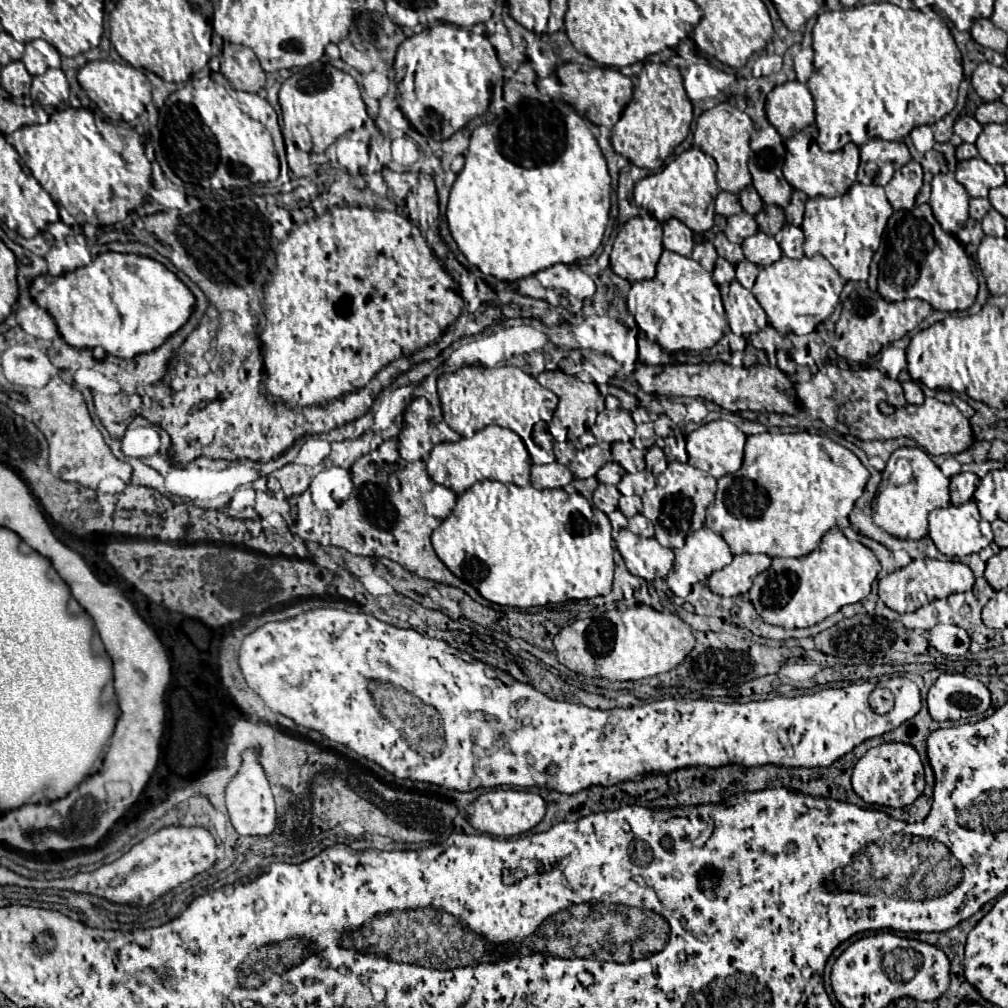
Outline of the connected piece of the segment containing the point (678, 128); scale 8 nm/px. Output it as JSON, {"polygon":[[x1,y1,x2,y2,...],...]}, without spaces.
{"polygon":[[646,62,638,76,634,98,626,106,618,124,612,128,612,146,638,168,658,170,672,150,684,142,690,132,690,124,692,102,686,96,680,70,662,62]]}

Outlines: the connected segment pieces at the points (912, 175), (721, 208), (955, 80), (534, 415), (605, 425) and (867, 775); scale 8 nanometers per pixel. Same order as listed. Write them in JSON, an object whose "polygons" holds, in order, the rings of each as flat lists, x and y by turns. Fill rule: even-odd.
{"polygons":[[[908,162,894,172,894,178,884,186,886,196,894,210,910,210,916,202,916,194,922,188,922,166,918,162]],[[720,192,716,198,716,212,720,216,734,216,734,214,742,212,738,196,732,192]],[[878,2,878,4,866,4,866,6,854,6,854,8,842,8,836,12,822,12,818,16,818,22,812,30,814,34,814,74,808,80,808,90,814,96,816,102,816,126,818,126,818,146,824,152,836,152,838,142,842,134,850,134,854,144,866,144,872,138,882,138,882,140,902,140,906,138,912,128,922,126,922,124,934,124,946,114,950,114,956,106,958,98,958,86,964,78,962,60,960,60,960,50,956,48,956,42,946,26,946,22,938,14,924,14,916,8,902,10,900,6,894,6,890,2]],[[464,366,456,372,442,374,438,378,438,396,446,424,464,438,496,424,514,430,522,440,530,440,534,424,538,420,549,423,559,402,556,394,540,386,536,378,516,366]],[[617,408,614,410,605,409,596,418,595,425,591,427,591,432,597,440,607,443,617,441,628,442,635,435,636,424,631,413]],[[884,742,870,748,854,766,852,772,854,792,868,804,904,808,912,804,924,790,924,764,910,744,904,742]]]}

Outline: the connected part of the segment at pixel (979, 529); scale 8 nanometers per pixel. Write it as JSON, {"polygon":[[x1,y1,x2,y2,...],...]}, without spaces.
{"polygon":[[970,500,962,506,948,506,948,508,936,508,930,512,928,516,930,528,928,528,928,536,934,540,936,548,950,556,950,558,964,558,972,552,980,552,982,548,986,548,994,541,994,535,991,524,984,521,976,508,976,502]]}

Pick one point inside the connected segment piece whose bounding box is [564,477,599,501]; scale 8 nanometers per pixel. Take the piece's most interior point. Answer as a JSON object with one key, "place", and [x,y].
{"place":[586,487]}

